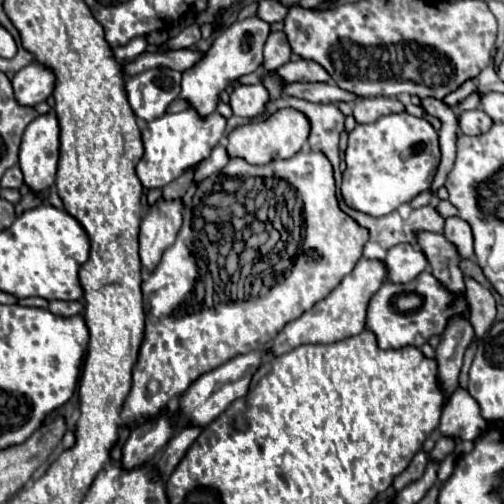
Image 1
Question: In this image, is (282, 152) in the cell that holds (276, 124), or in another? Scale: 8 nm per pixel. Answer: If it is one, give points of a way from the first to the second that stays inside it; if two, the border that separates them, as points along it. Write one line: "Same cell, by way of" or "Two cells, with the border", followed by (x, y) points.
Same cell, by way of (280, 138)

